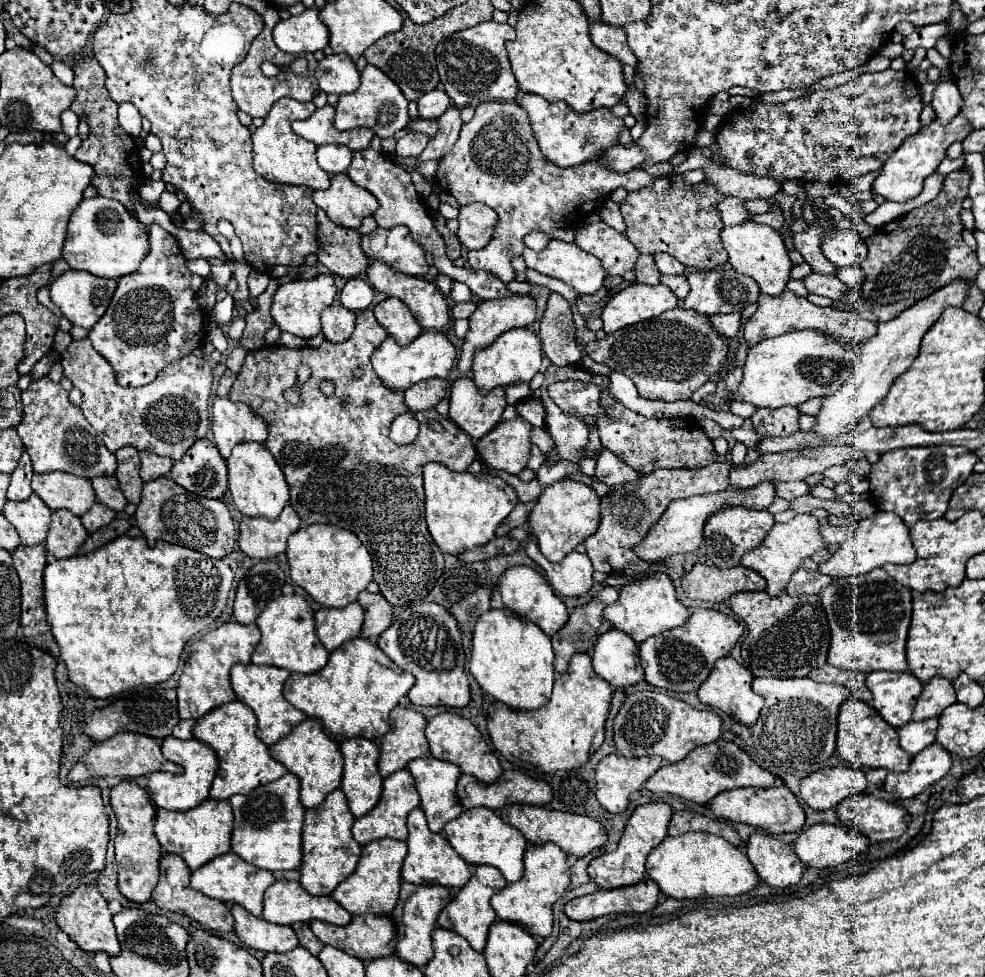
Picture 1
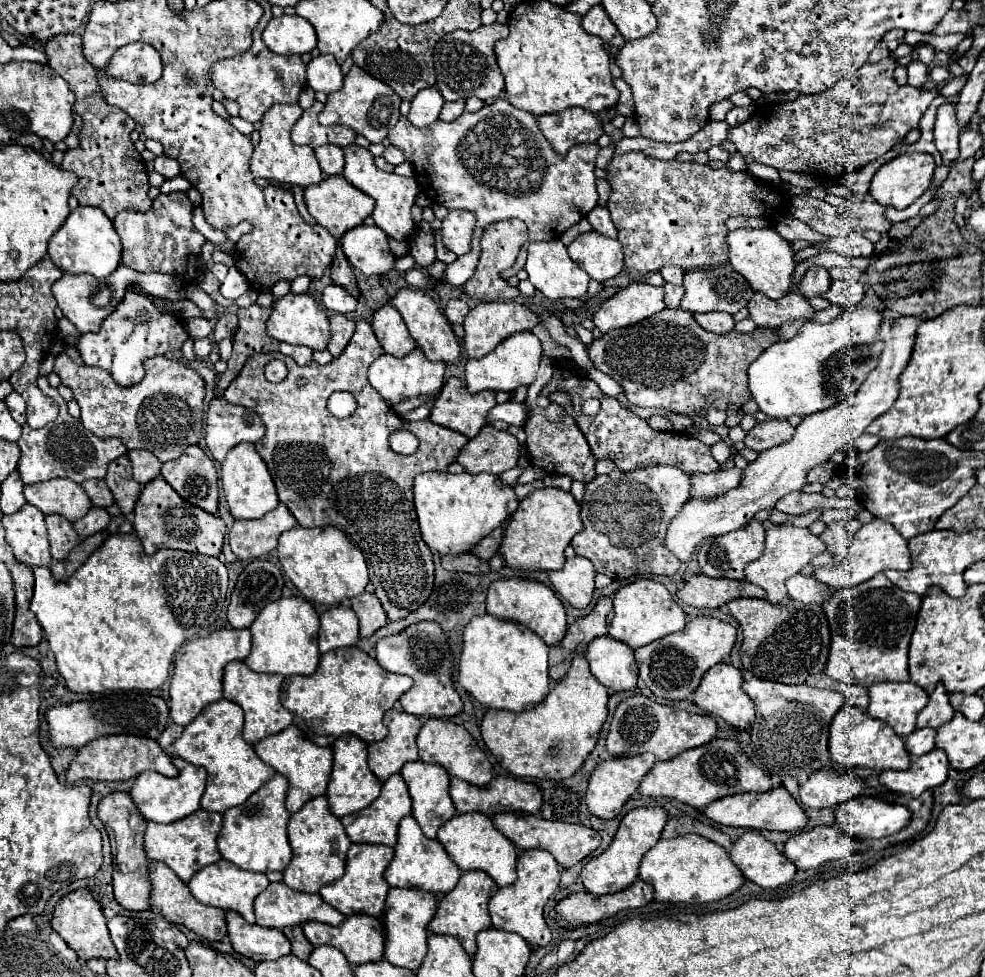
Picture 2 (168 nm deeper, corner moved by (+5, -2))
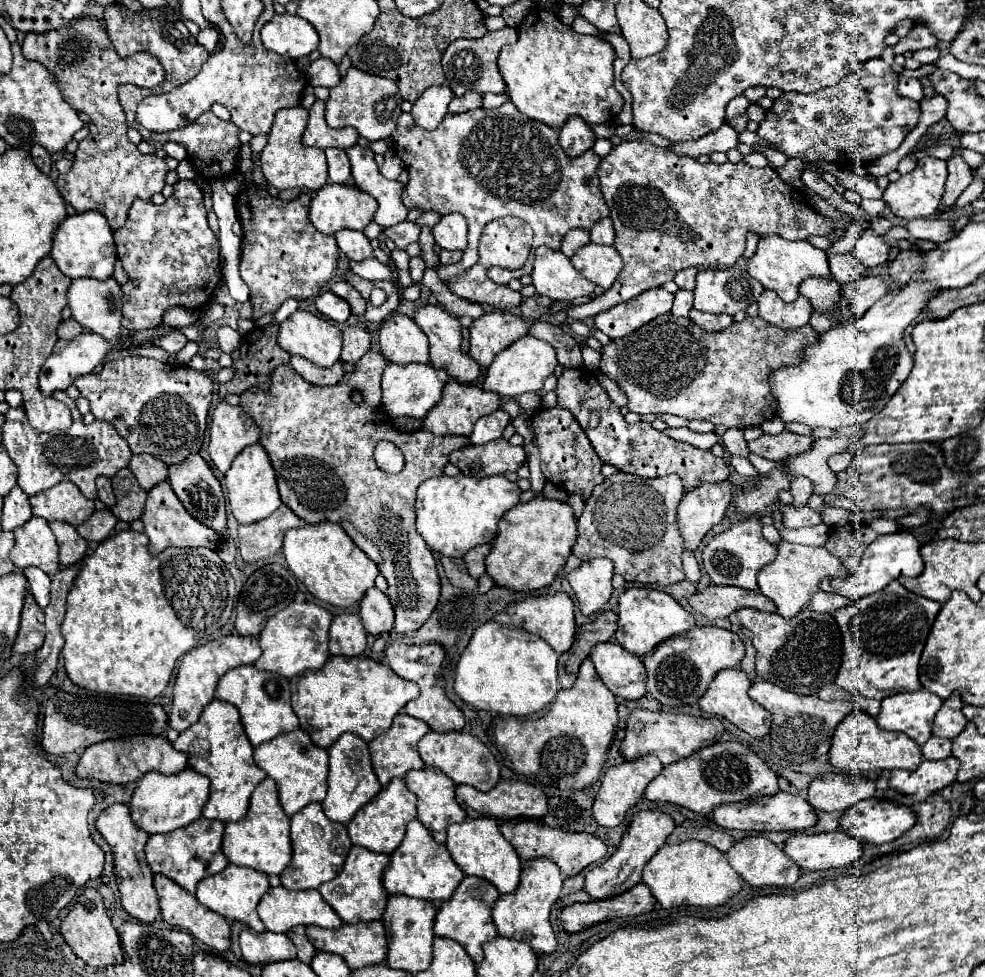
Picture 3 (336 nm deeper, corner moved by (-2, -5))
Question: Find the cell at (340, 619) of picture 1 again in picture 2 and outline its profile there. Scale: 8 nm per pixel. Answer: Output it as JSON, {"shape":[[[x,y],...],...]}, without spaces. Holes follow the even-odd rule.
{"shape":[[[335,606],[321,614],[319,628],[319,650],[321,654],[341,648],[353,646],[359,640],[359,620],[349,606]]]}

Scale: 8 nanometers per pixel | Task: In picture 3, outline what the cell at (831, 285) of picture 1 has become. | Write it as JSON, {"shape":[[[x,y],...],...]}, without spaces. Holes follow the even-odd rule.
{"shape":[[[880,275],[862,277],[860,281],[846,285],[846,295],[852,303],[852,317],[862,317],[888,289],[890,285]]]}

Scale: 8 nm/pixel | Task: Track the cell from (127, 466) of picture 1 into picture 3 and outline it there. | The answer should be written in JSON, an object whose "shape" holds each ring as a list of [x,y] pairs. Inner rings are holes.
{"shape":[[[120,469],[114,477],[112,477],[112,487],[114,487],[114,495],[116,495],[116,505],[112,507],[112,513],[126,523],[132,523],[134,519],[140,519],[142,511],[144,511],[144,503],[146,503],[146,491],[138,485],[136,477],[132,475],[132,471]]]}

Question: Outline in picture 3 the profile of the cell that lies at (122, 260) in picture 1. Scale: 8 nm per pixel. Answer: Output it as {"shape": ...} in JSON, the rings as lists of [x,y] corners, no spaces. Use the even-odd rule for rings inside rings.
{"shape":[[[96,211],[68,215],[54,231],[50,255],[56,261],[58,269],[70,279],[80,279],[80,277],[108,279],[112,277],[114,263],[116,263],[116,247],[114,247],[112,229],[108,227],[106,217]]]}

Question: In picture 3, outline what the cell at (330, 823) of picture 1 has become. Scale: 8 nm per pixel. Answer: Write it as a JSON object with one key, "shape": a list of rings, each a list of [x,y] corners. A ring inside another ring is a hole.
{"shape":[[[310,803],[290,819],[290,839],[292,839],[292,861],[280,873],[280,881],[286,889],[318,889],[322,883],[334,879],[344,867],[346,855],[352,847],[346,833],[346,825],[330,821],[322,813],[320,803]]]}

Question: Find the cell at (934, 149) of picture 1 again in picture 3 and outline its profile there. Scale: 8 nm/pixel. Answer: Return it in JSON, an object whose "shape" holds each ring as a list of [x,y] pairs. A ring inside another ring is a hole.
{"shape":[[[922,157],[914,171],[900,175],[898,181],[894,181],[886,187],[882,199],[896,217],[904,217],[904,219],[928,217],[940,205],[940,199],[944,193],[944,181],[946,181],[946,161],[934,159],[934,157]]]}

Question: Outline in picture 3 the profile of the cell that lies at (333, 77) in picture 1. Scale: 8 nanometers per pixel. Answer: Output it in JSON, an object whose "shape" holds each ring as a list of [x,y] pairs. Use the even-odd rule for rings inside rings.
{"shape":[[[320,57],[320,59],[316,59],[316,61],[310,63],[310,67],[306,71],[306,77],[308,77],[308,83],[312,87],[322,85],[322,87],[328,87],[328,89],[334,87],[336,81],[340,81],[336,63],[330,61],[330,59],[324,59],[324,57]]]}

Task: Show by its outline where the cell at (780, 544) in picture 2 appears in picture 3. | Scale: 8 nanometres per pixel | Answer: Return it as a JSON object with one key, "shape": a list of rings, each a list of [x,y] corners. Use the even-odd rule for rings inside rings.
{"shape":[[[782,541],[778,545],[778,557],[774,563],[762,567],[758,571],[758,587],[760,593],[766,595],[768,599],[774,601],[778,607],[778,613],[786,619],[796,617],[804,607],[808,607],[808,601],[812,593],[820,589],[822,579],[832,579],[832,577],[846,577],[848,571],[840,563],[838,557],[828,553],[824,547],[806,547],[806,545],[794,545],[788,541]]]}

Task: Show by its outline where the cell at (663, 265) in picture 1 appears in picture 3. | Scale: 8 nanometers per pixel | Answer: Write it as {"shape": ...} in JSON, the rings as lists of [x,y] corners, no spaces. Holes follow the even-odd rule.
{"shape":[[[688,267],[688,269],[682,269],[680,273],[676,273],[676,277],[674,277],[674,281],[676,281],[676,285],[680,287],[680,289],[694,289],[694,285],[696,285],[696,273],[698,273],[698,269],[694,269],[694,267]]]}

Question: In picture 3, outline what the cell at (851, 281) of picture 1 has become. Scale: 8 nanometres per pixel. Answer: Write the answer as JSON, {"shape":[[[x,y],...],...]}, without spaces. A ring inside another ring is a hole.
{"shape":[[[852,253],[828,255],[828,265],[830,265],[834,281],[842,285],[858,281],[860,277],[866,275],[866,269],[860,265],[860,261],[856,261],[856,257],[852,257]]]}

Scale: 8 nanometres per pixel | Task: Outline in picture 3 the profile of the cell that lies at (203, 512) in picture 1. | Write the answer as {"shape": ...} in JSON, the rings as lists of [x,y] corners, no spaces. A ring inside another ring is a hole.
{"shape":[[[164,481],[164,483],[156,485],[152,491],[148,491],[148,501],[146,501],[146,509],[144,509],[144,515],[142,515],[142,523],[146,527],[144,533],[150,539],[150,553],[152,555],[158,555],[166,547],[208,547],[208,549],[216,549],[218,543],[220,543],[220,535],[216,531],[212,531],[210,527],[196,521],[184,509],[184,505],[176,497],[176,493],[172,491],[168,481]]]}

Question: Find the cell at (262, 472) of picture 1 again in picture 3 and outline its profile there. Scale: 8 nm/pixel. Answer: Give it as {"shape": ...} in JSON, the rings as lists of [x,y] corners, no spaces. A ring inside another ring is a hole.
{"shape":[[[254,443],[238,453],[238,457],[232,461],[232,467],[226,471],[224,483],[226,483],[232,515],[236,517],[238,523],[256,523],[268,517],[270,513],[274,513],[282,505],[278,487],[276,487],[274,467],[270,463],[268,453],[262,449],[260,443]]]}

